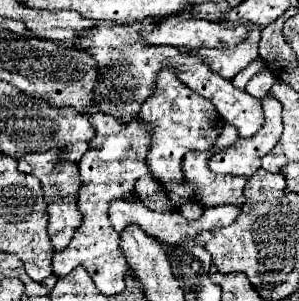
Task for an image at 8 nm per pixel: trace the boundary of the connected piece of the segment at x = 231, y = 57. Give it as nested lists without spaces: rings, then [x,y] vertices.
[[[249,26],[249,38],[241,42],[241,46],[227,48],[227,50],[211,50],[211,48],[201,48],[197,54],[201,60],[205,60],[207,66],[211,66],[213,72],[221,74],[223,78],[233,78],[237,72],[241,72],[245,66],[249,66],[259,54],[257,54],[257,44],[259,44],[259,28]]]

